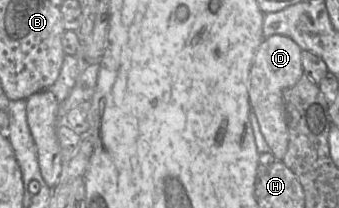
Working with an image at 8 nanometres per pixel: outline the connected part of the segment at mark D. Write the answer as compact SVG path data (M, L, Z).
M288 36L264 38L253 58L248 80L248 97L260 131L276 160L284 158L288 147L288 127L283 94L303 75L302 49Z

